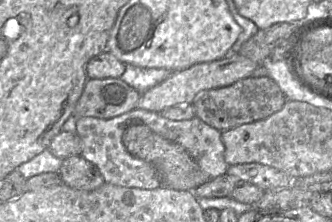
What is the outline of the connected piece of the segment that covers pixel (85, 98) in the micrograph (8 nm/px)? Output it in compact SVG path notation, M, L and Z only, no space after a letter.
M88 78L73 115L111 119L137 108L141 95L121 78Z

